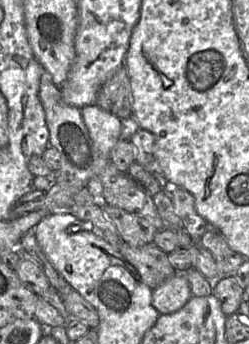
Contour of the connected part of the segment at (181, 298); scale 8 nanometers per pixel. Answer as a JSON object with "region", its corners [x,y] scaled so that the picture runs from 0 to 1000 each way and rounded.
{"region":[[[707,791],[655,826],[610,843],[610,887],[639,913],[723,901],[771,860],[763,828],[735,791]]]}

